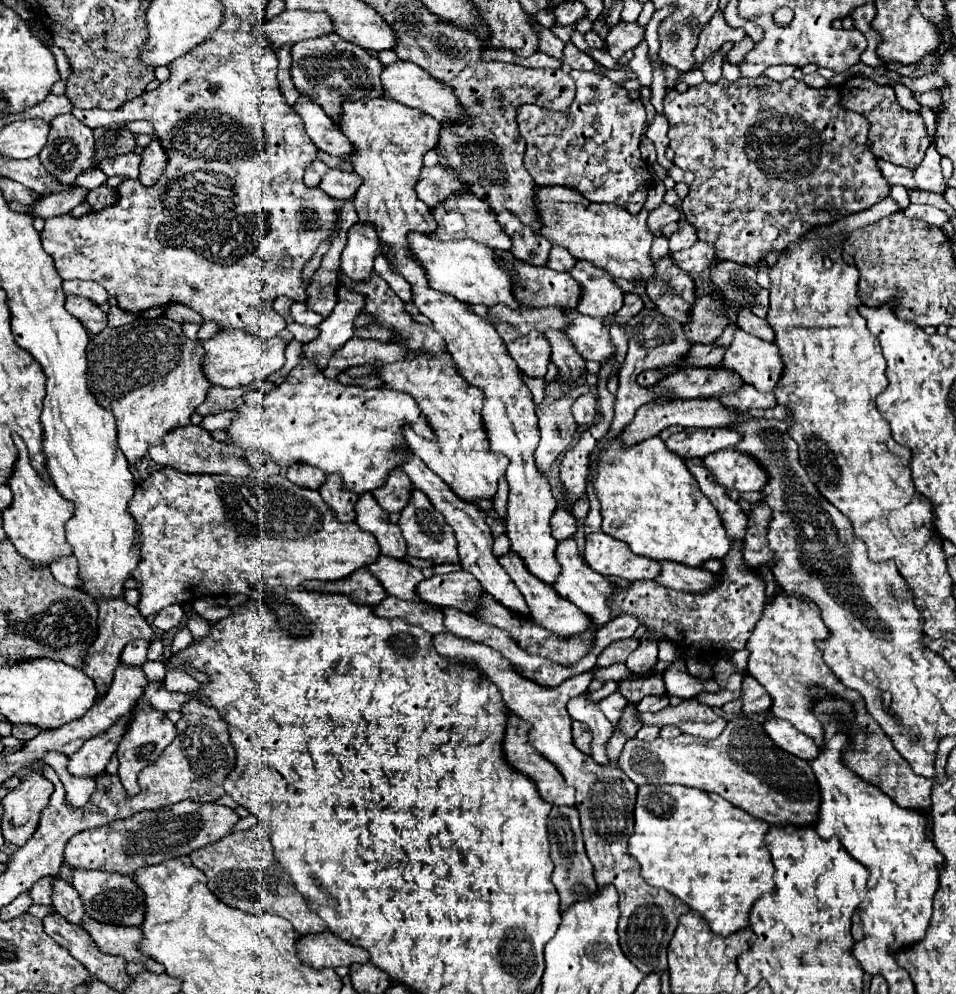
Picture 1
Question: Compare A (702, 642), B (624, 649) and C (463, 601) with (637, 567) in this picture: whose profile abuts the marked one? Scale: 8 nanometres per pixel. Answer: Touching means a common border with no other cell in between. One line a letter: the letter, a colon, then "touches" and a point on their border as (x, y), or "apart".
A: touches (641, 579)
B: apart
C: apart

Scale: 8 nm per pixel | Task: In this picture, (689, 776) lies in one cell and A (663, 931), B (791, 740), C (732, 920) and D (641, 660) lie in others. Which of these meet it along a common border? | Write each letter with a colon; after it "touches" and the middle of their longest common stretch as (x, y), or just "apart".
A: touches (625, 774)
B: touches (780, 747)
C: touches (709, 792)
D: apart

